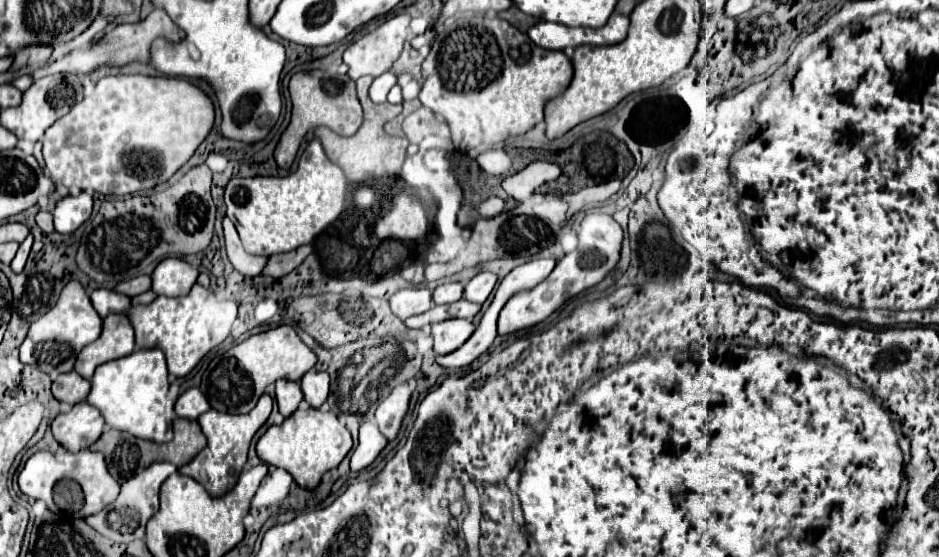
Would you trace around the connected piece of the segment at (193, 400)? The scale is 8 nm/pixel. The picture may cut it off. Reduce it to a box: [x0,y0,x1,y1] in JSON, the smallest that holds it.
[176,387,210,419]

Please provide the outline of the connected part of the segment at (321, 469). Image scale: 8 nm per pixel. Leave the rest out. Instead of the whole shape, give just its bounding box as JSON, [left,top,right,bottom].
[256,409,352,489]

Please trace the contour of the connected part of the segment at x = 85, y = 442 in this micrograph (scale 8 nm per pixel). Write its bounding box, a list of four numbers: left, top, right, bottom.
[52,401,104,451]

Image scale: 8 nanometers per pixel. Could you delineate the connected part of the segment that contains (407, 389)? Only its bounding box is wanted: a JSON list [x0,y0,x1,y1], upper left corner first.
[376,383,412,441]

